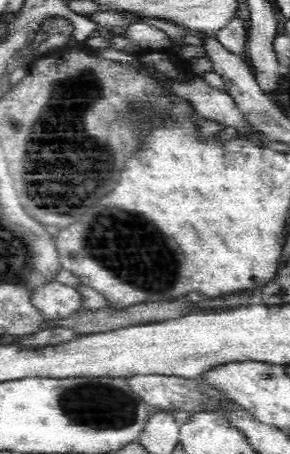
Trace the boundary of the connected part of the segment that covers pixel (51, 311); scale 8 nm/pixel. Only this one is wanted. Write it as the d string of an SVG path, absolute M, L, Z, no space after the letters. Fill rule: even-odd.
M55 279L32 286L26 299L30 300L31 307L34 307L34 311L38 311L41 317L53 320L66 317L68 313L81 308L80 293Z

